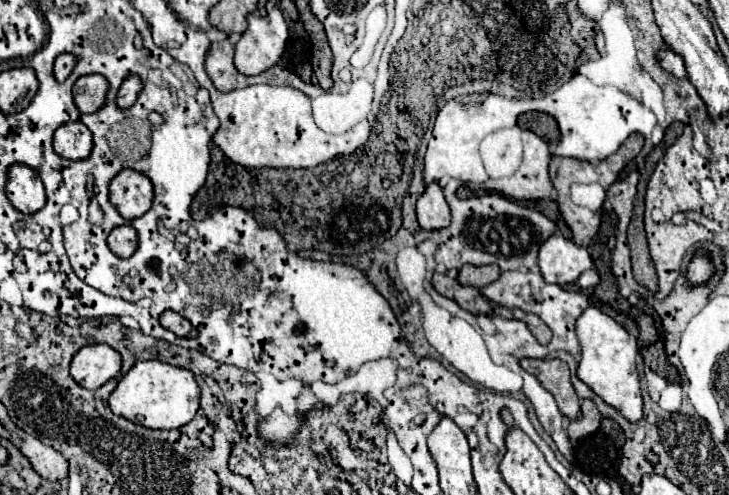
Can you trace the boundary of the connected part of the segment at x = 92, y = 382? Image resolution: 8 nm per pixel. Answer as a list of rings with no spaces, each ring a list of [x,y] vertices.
[[[90,344],[76,352],[70,364],[70,376],[88,390],[104,386],[120,372],[122,356],[106,344]]]

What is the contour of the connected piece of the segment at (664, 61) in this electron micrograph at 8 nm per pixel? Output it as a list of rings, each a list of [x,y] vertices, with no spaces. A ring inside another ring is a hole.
[[[668,48],[668,50],[662,50],[660,56],[662,56],[662,58],[660,58],[660,64],[662,64],[664,70],[668,70],[670,74],[674,74],[676,78],[686,78],[684,60],[682,60],[678,54],[674,54],[674,52]]]

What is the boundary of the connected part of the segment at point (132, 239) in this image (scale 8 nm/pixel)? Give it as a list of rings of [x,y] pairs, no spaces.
[[[130,224],[118,226],[110,232],[108,236],[108,246],[110,250],[120,256],[120,258],[130,258],[134,254],[134,250],[138,248],[138,234]]]

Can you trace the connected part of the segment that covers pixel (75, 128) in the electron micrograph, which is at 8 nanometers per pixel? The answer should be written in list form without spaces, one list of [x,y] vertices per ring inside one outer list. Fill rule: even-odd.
[[[68,122],[54,134],[54,150],[68,160],[86,160],[92,150],[92,134],[82,122]]]

